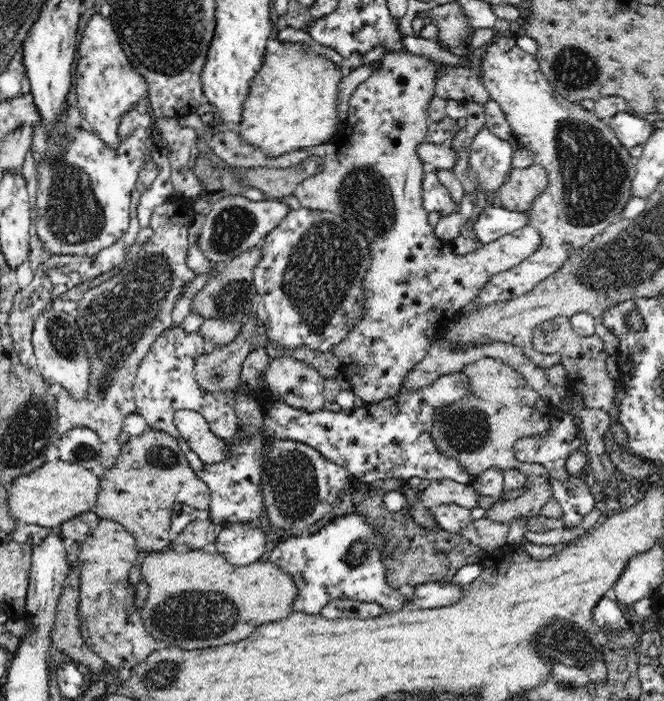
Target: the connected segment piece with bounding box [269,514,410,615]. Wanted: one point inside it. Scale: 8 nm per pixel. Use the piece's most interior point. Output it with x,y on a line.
343,560

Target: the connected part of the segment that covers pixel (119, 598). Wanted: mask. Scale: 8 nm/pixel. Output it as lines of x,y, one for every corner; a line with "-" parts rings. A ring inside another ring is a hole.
100,518
94,532
80,546
76,561
81,572
77,608
80,634
110,667
127,673
163,645
150,636
142,623
140,608
134,607
136,587
130,583
128,572
140,554
136,539
123,524

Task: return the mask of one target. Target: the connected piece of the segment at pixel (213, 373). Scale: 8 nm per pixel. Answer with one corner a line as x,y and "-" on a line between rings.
251,312
232,344
194,359
193,376
204,391
233,391
242,384
239,376
244,359
253,350
256,320
257,314

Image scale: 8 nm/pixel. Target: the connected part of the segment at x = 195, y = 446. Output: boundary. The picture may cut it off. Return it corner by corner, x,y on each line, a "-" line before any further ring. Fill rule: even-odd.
190,409
176,411
173,421
180,438
185,440
204,463
219,463
229,455
231,444
218,438
199,412

